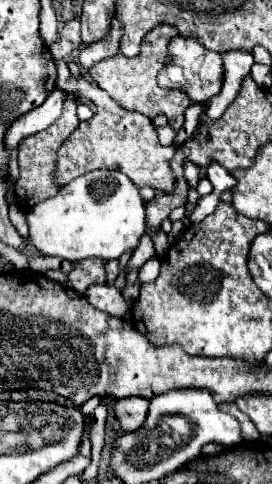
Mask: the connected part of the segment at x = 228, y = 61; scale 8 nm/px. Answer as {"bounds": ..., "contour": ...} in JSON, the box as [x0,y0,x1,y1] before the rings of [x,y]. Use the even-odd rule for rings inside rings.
{"bounds":[206,49,254,121],"contour":[[[236,49],[236,51],[222,53],[222,63],[224,63],[222,91],[208,103],[208,111],[206,111],[206,115],[212,121],[222,117],[226,107],[236,99],[242,79],[250,73],[250,67],[254,65],[254,57],[252,57],[252,51]]]}

